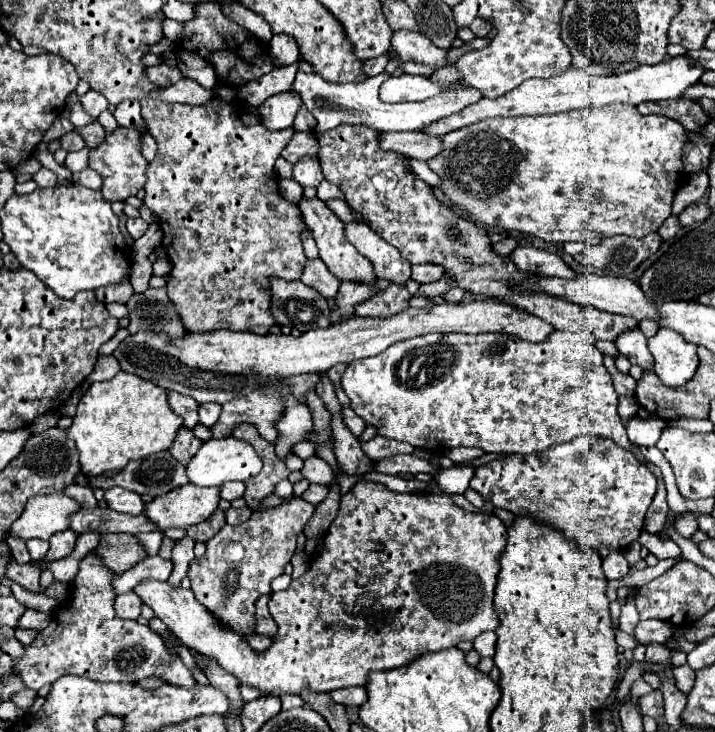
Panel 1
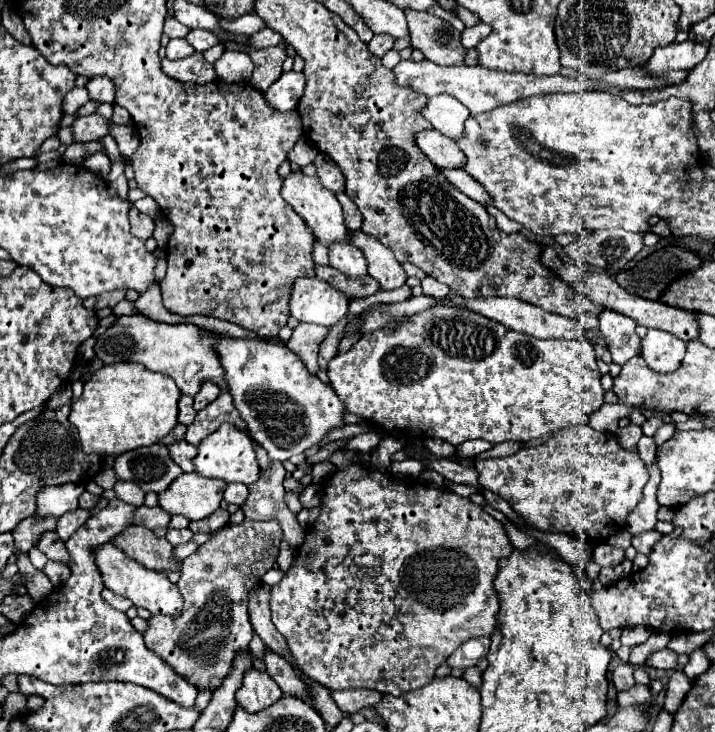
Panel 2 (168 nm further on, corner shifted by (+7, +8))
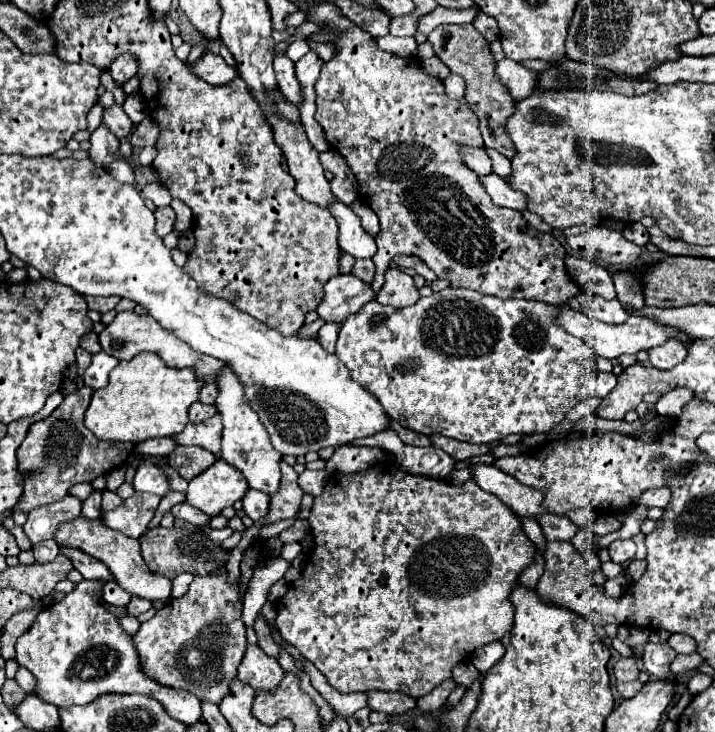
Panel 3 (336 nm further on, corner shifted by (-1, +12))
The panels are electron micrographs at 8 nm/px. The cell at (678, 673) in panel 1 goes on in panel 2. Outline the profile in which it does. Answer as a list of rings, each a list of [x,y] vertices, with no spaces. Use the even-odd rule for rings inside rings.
[[[674,670],[668,682],[668,690],[666,690],[666,704],[664,708],[668,712],[676,712],[676,708],[682,704],[684,696],[688,694],[688,690],[692,688],[692,680],[682,672],[682,670]]]

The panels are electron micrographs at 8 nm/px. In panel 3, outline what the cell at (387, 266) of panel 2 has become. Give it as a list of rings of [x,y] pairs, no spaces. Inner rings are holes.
[[[400,268],[386,270],[386,282],[376,296],[376,300],[380,304],[388,304],[394,308],[406,308],[406,306],[416,304],[418,298],[420,298],[420,292],[418,292],[412,276],[408,276]]]

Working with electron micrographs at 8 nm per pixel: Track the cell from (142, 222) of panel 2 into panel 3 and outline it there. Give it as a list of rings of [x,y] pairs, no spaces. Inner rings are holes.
[[[170,206],[164,208],[156,208],[154,212],[156,216],[156,234],[158,236],[166,236],[174,230],[174,222],[176,222],[176,212]]]

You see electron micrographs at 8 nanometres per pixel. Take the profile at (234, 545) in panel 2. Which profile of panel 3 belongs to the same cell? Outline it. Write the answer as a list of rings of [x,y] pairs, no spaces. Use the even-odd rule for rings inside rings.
[[[228,572],[194,578],[184,598],[172,600],[160,612],[156,612],[152,620],[140,626],[140,630],[134,636],[134,644],[140,656],[140,668],[156,684],[192,692],[202,702],[220,704],[220,700],[228,692],[230,682],[236,678],[238,664],[248,644],[244,622],[242,622],[242,600],[238,596],[238,584],[230,586],[226,580],[228,580]]]

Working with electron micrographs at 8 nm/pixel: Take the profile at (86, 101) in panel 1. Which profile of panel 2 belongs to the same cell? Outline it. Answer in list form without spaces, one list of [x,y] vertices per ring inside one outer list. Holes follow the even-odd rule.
[[[96,76],[88,80],[86,90],[90,94],[90,100],[100,102],[100,104],[112,104],[114,102],[114,86],[112,80],[106,76]]]

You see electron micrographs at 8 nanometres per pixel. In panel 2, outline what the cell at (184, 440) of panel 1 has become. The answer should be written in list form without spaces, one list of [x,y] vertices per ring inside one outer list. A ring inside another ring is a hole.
[[[176,440],[174,444],[170,444],[170,446],[168,446],[168,450],[170,450],[172,460],[174,460],[174,462],[184,470],[184,472],[194,472],[192,458],[194,458],[194,456],[196,456],[196,452],[198,452],[198,448],[196,448],[196,446],[188,444],[186,440]]]

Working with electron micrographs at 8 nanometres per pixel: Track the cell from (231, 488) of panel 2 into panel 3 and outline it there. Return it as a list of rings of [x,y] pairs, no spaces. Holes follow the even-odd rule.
[[[248,490],[246,492],[246,496],[244,496],[244,512],[254,520],[254,522],[258,522],[258,520],[262,520],[264,516],[268,516],[268,494],[264,494],[264,492],[258,492],[258,490]]]

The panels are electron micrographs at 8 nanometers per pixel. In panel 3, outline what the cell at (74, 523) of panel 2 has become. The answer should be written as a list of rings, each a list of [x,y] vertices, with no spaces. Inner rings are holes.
[[[94,490],[94,492],[92,492],[92,496],[88,496],[88,498],[84,500],[82,516],[84,516],[84,518],[90,518],[90,520],[94,520],[94,518],[102,516],[100,504],[102,504],[102,490]]]

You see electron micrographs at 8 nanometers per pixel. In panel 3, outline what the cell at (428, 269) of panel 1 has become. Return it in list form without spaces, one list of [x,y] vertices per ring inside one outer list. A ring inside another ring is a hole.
[[[396,256],[396,258],[394,258],[394,264],[400,266],[400,268],[410,268],[410,270],[414,270],[414,272],[422,276],[426,282],[436,280],[436,274],[434,274],[420,258],[416,258],[416,256]]]

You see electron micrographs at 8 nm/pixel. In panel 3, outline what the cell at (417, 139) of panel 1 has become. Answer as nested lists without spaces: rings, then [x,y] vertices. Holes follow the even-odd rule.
[[[462,148],[464,162],[478,174],[478,176],[488,176],[492,174],[492,164],[490,156],[484,148]]]

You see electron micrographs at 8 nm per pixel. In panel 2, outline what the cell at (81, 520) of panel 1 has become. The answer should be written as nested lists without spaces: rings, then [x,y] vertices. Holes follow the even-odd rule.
[[[138,506],[134,510],[134,524],[140,524],[144,528],[160,528],[160,526],[168,526],[170,522],[170,514],[164,512],[160,506],[156,508],[148,508],[148,506]]]

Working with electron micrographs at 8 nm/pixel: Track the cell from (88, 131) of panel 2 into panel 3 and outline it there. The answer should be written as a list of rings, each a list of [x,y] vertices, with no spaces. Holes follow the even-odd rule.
[[[116,104],[112,108],[106,108],[106,112],[104,112],[104,124],[118,138],[126,138],[134,130],[134,122],[128,118],[128,114],[122,110],[122,106],[116,106]]]

